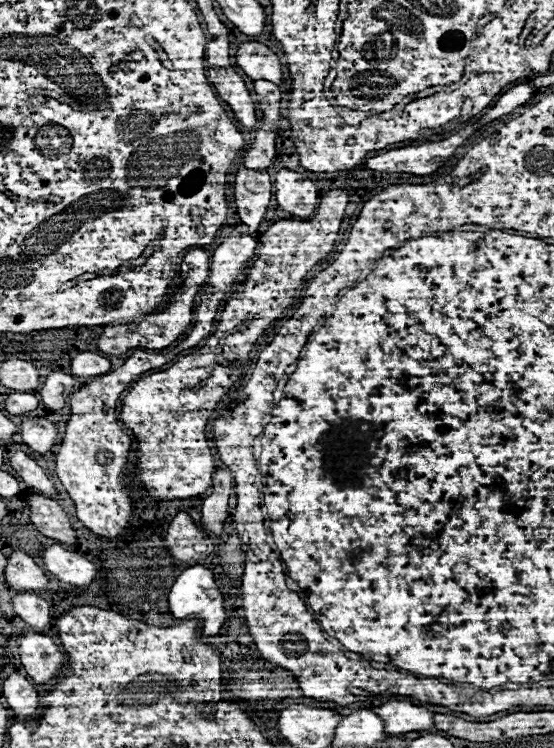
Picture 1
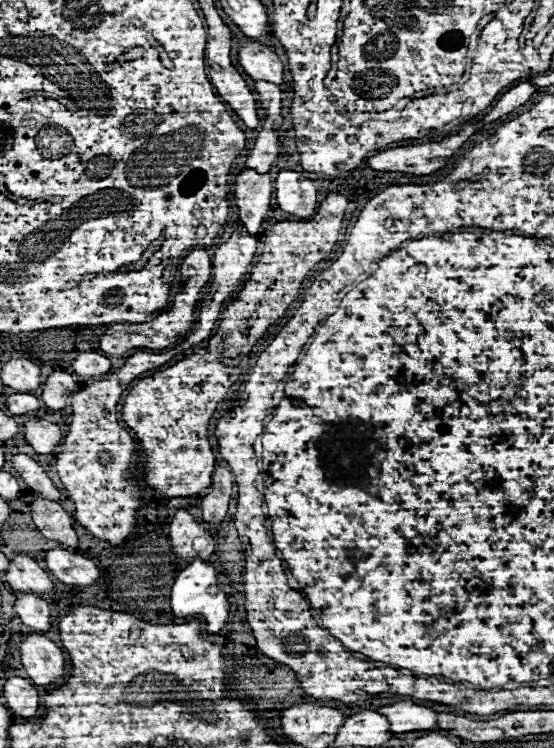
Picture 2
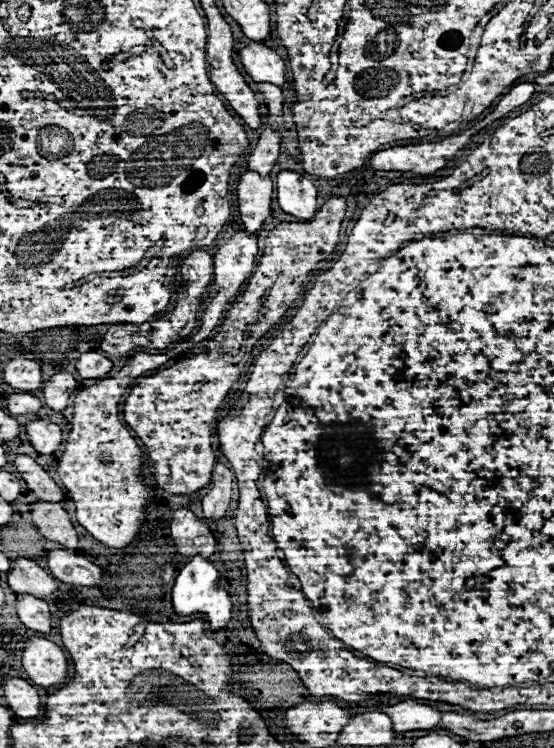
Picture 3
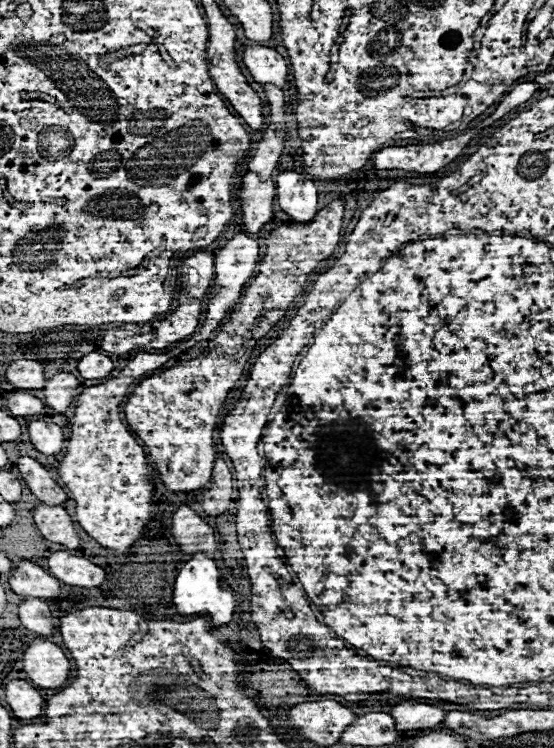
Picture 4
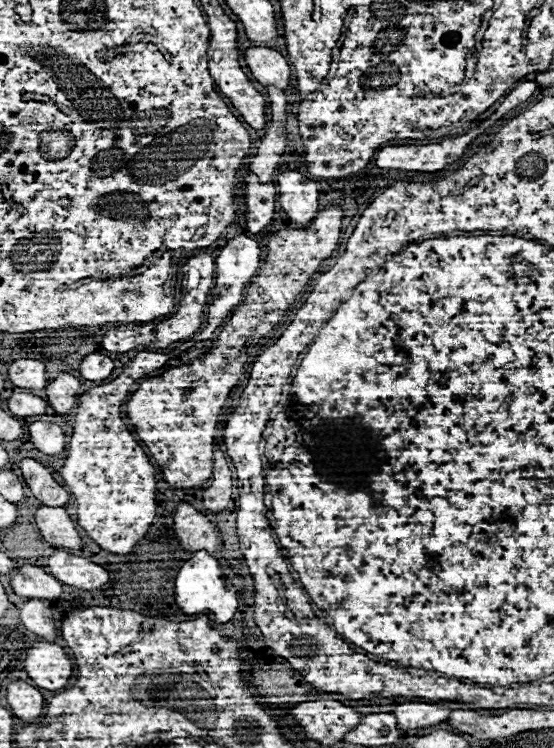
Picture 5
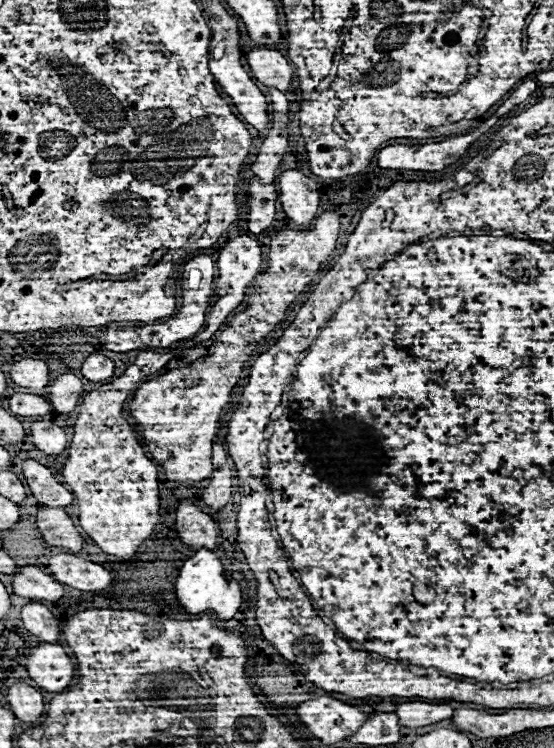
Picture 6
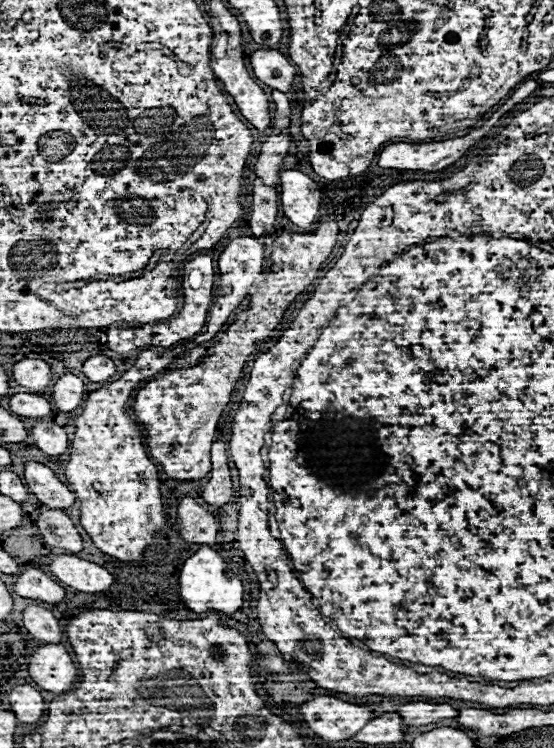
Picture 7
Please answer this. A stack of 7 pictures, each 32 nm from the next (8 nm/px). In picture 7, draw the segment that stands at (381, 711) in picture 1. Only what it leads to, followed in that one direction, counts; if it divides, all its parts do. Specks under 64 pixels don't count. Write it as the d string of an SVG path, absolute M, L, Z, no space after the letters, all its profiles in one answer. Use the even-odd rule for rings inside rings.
M410 702L398 708L404 726L426 726L436 724L444 718L454 718L458 710L450 704L430 704L430 702Z

